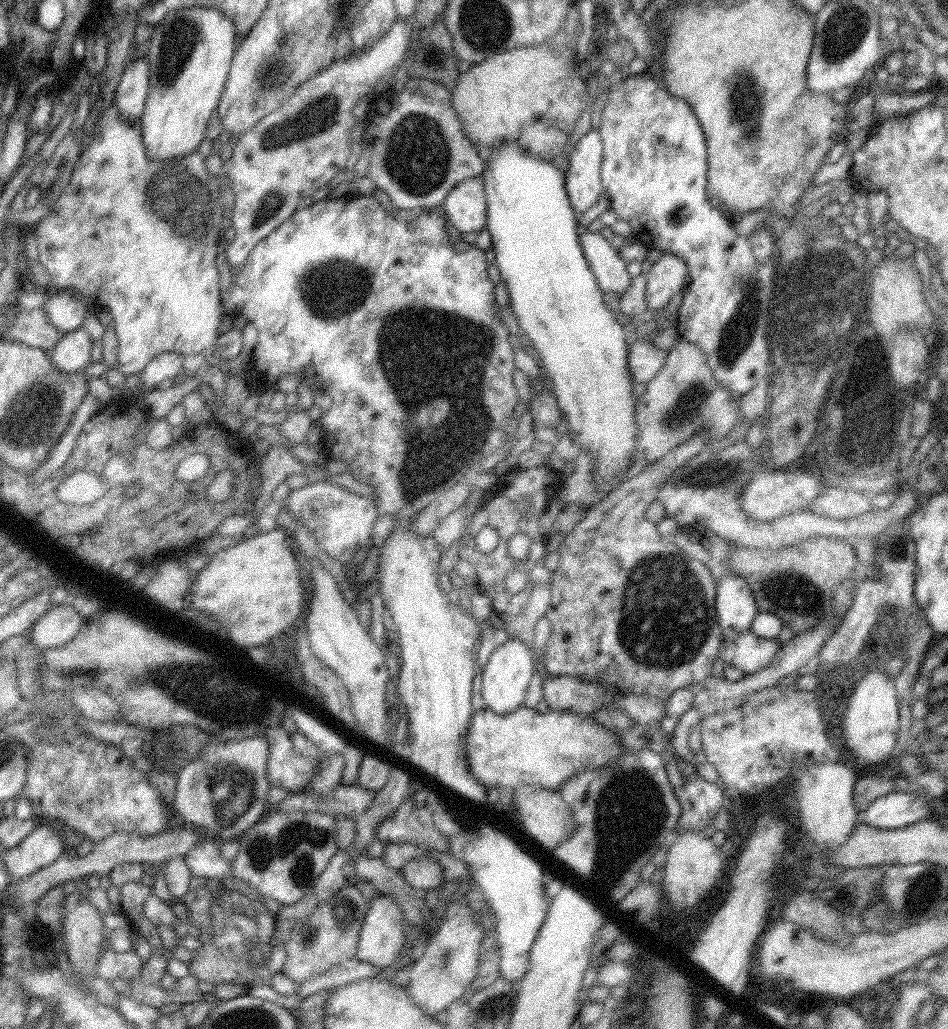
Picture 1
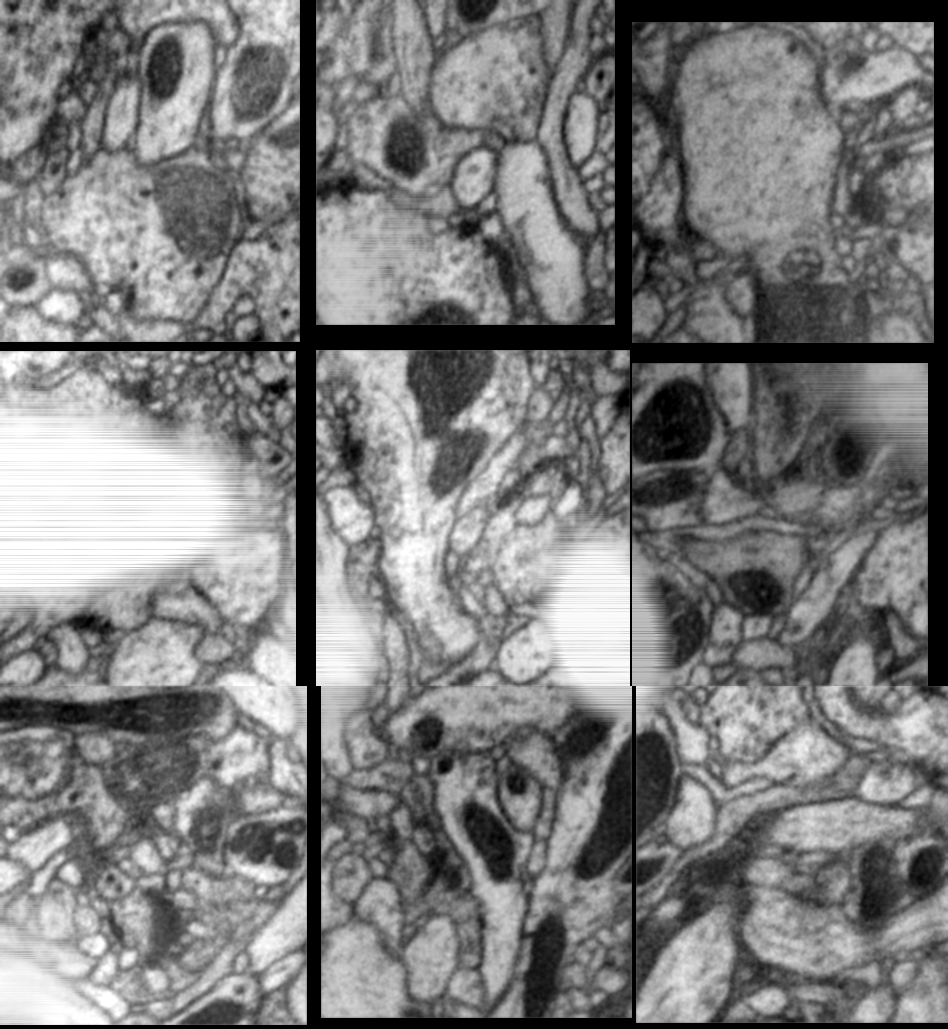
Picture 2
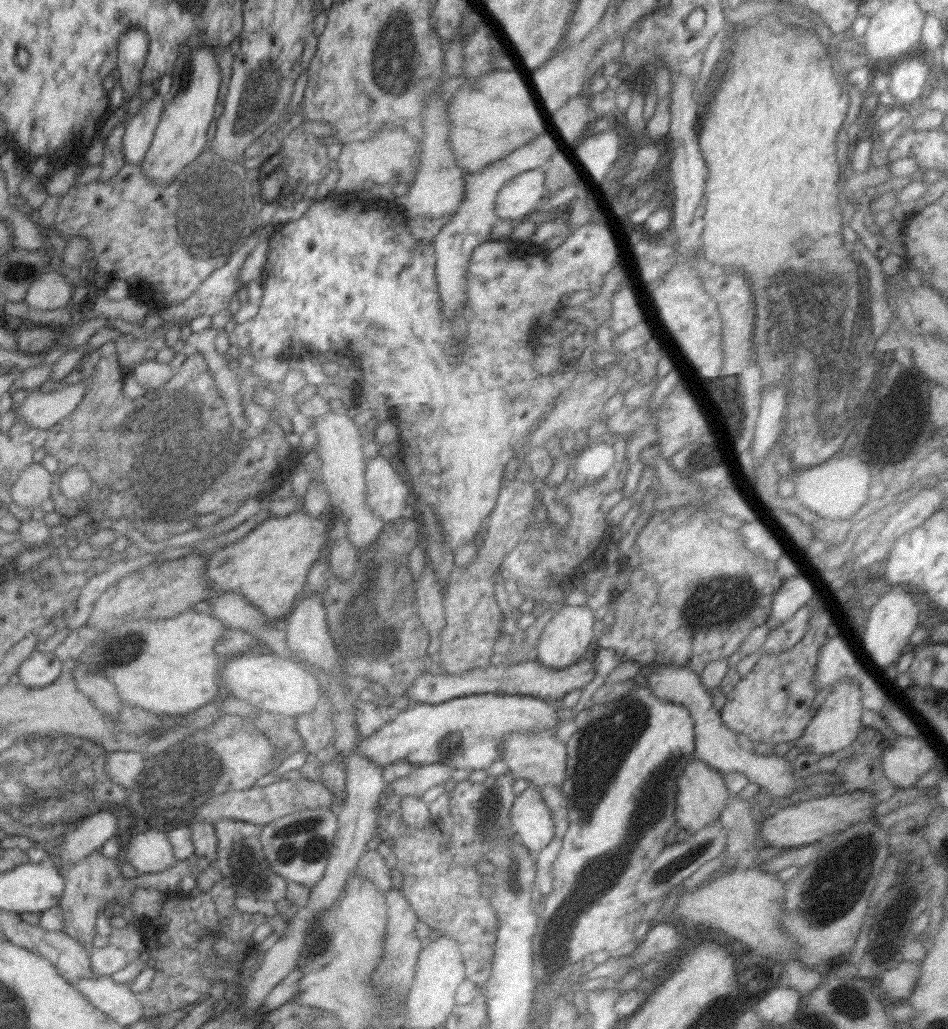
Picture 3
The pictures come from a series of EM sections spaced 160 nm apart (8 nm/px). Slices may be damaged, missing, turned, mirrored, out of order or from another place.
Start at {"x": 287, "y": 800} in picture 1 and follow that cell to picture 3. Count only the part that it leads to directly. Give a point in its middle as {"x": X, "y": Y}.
{"x": 415, "y": 785}

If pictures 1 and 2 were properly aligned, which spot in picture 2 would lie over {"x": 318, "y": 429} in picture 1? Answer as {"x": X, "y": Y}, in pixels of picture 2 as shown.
{"x": 340, "y": 435}

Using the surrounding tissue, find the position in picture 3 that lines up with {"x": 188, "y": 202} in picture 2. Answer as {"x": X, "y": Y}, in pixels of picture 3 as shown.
{"x": 202, "y": 199}

